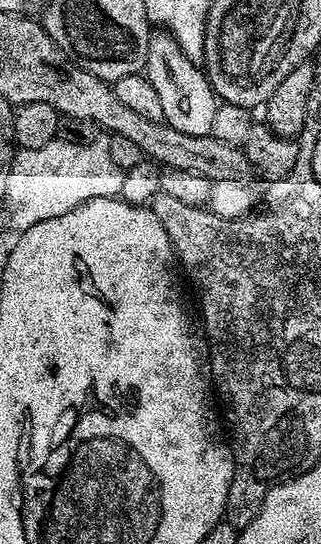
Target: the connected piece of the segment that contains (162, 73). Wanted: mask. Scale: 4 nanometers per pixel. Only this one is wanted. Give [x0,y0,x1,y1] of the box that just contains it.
[144,33,219,135]

